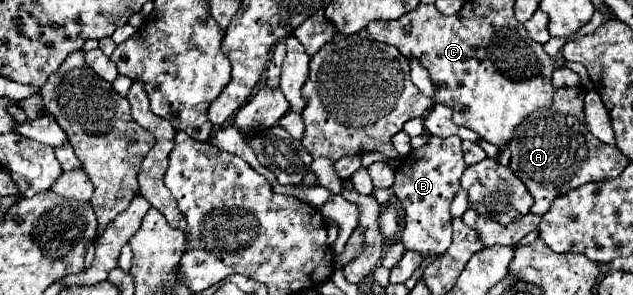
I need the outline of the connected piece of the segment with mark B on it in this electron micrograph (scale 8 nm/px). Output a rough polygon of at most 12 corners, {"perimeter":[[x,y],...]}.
{"perimeter":[[427,136],[395,170],[401,242],[451,244],[449,206],[465,170],[461,138]]}

